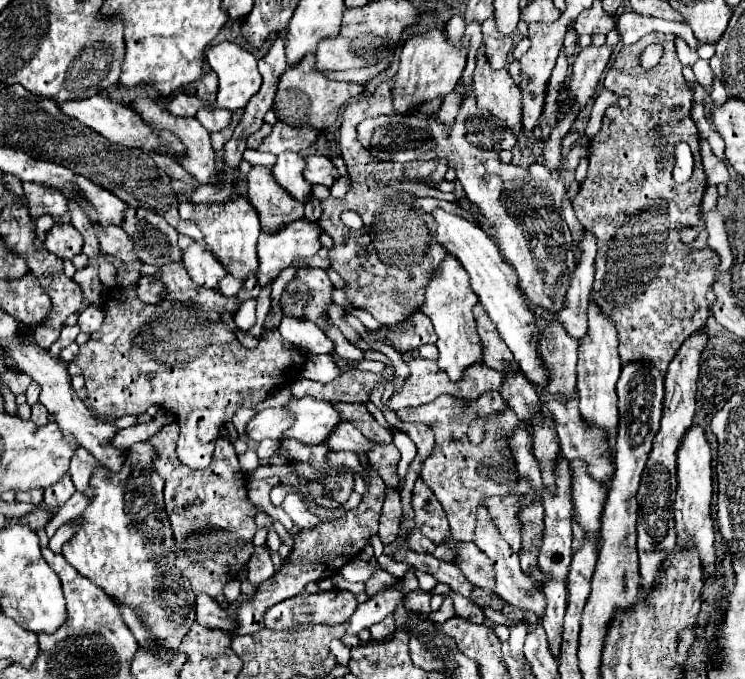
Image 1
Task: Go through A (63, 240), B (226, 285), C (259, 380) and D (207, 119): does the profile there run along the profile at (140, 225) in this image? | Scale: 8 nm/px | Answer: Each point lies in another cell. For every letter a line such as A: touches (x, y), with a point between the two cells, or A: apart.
A: apart
B: apart
C: touches (170, 262)
D: apart

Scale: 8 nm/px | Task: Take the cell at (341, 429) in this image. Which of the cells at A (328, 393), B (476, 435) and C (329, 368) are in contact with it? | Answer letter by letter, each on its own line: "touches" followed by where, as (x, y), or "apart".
A: apart
B: apart
C: apart

